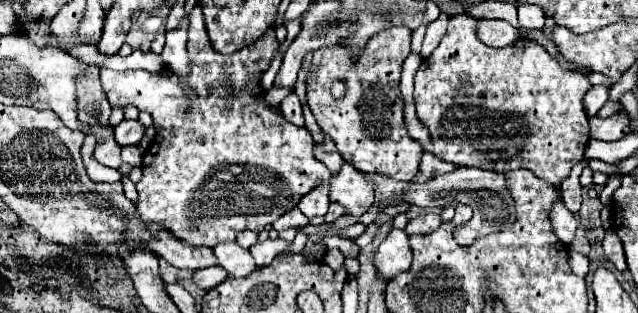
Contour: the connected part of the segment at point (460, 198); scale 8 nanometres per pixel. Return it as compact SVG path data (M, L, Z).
M458 167L452 173L434 177L426 183L412 183L410 189L406 189L402 193L402 199L406 203L418 205L418 207L446 207L454 201L472 207L474 217L466 225L466 237L456 237L456 241L460 245L472 245L476 239L480 239L484 235L490 235L490 233L504 231L504 229L512 227L514 221L516 221L514 199L508 191L506 175L496 173L496 171L484 171L484 169L478 169L478 167Z

